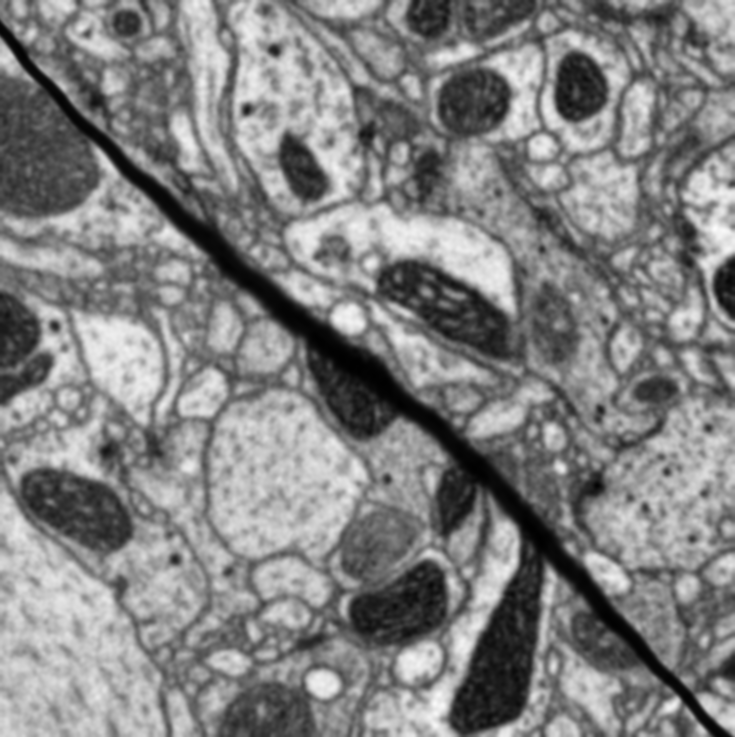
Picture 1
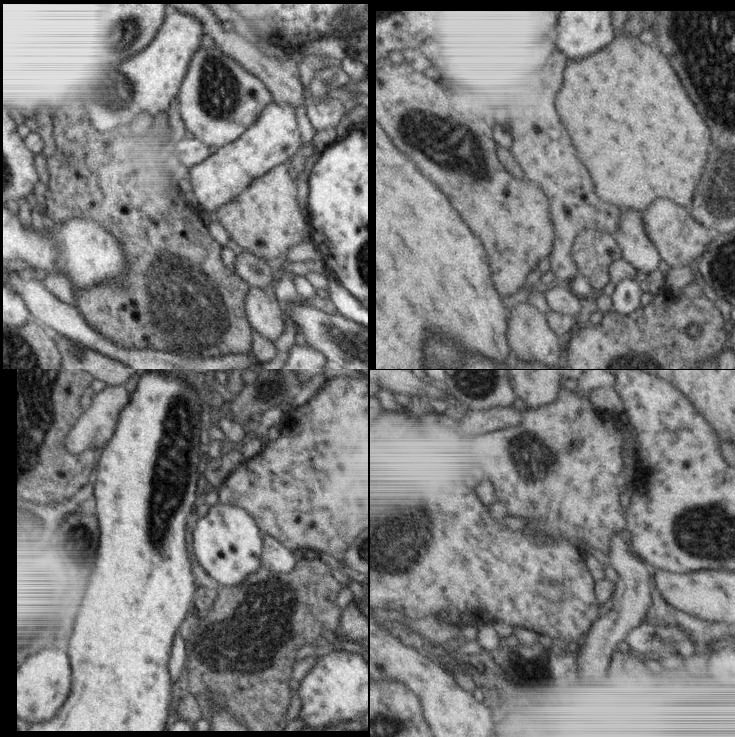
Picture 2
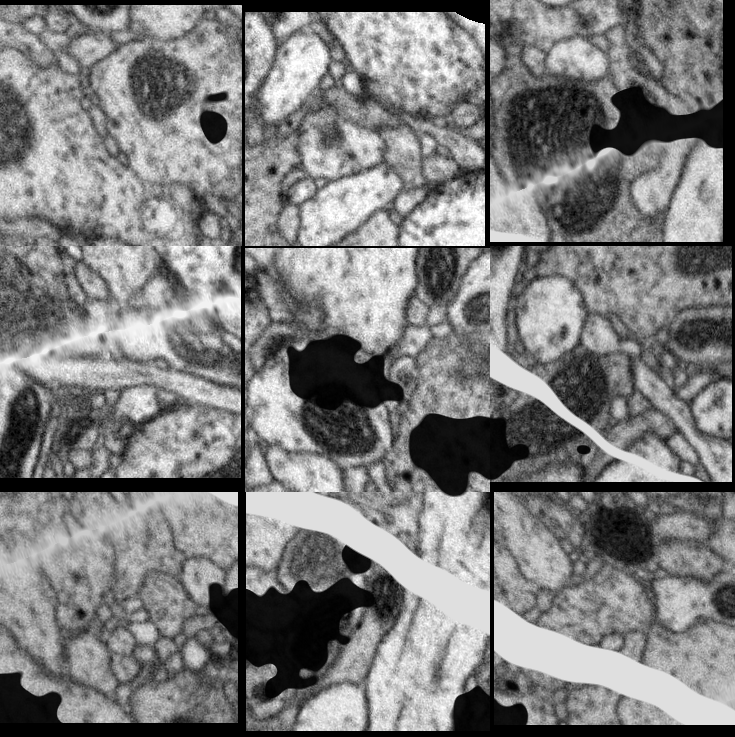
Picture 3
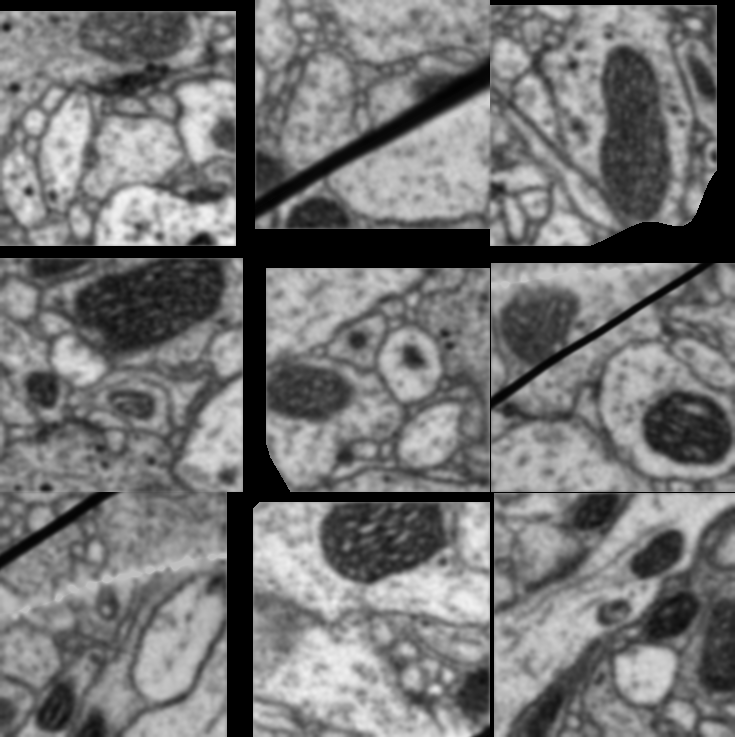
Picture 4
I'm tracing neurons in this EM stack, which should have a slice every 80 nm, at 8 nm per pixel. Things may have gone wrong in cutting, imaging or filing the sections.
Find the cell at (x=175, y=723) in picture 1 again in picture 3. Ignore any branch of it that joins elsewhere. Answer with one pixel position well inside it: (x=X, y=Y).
(x=90, y=659)

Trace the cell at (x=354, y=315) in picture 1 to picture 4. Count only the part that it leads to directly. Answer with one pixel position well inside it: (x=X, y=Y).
(x=75, y=361)

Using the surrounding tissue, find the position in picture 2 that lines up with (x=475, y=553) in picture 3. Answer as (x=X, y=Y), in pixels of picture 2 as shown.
(x=152, y=534)

